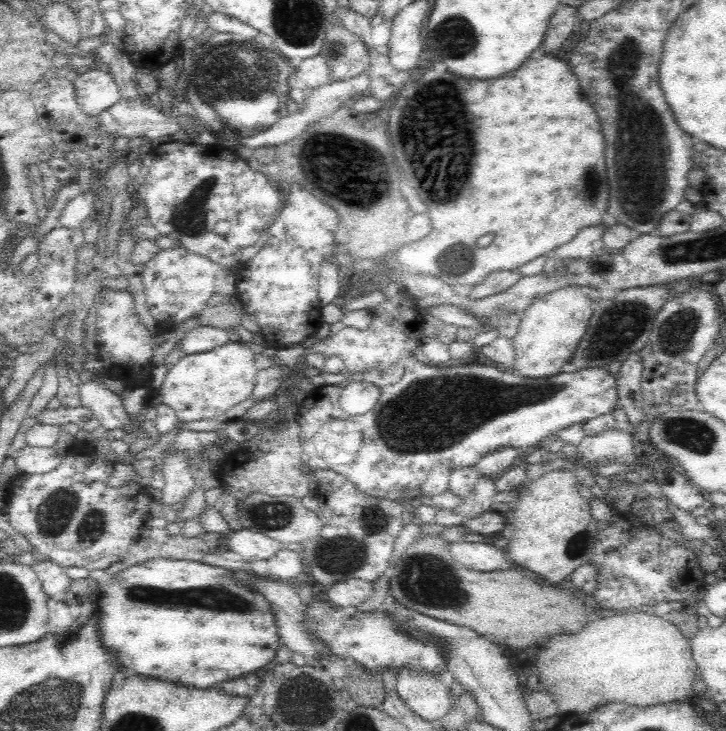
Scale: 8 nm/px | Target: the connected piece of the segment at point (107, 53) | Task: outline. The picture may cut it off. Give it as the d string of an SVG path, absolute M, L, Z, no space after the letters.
M102 34L102 36L105 41L94 53L95 58L110 68L108 74L112 76L114 82L119 86L121 96L136 99L138 97L138 92L136 91L138 86L137 68L129 58L124 57L120 50L115 49L114 46L106 40L104 34Z

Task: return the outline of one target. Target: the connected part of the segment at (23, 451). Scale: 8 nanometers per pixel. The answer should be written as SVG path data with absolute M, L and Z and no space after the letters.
M25 445L14 456L19 475L46 474L62 464L62 456L54 447L40 448Z

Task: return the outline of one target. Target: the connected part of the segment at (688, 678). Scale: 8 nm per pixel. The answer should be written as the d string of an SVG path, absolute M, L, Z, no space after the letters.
M630 612L590 622L582 632L554 636L546 644L538 656L538 676L540 684L554 696L558 714L588 713L618 700L632 706L654 706L692 694L697 664L681 630L662 617Z

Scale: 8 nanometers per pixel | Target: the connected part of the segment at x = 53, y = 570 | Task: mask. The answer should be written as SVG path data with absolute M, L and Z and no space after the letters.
M38 557L32 564L32 569L38 575L44 593L52 600L64 601L65 593L70 589L70 577L65 569L50 560Z

